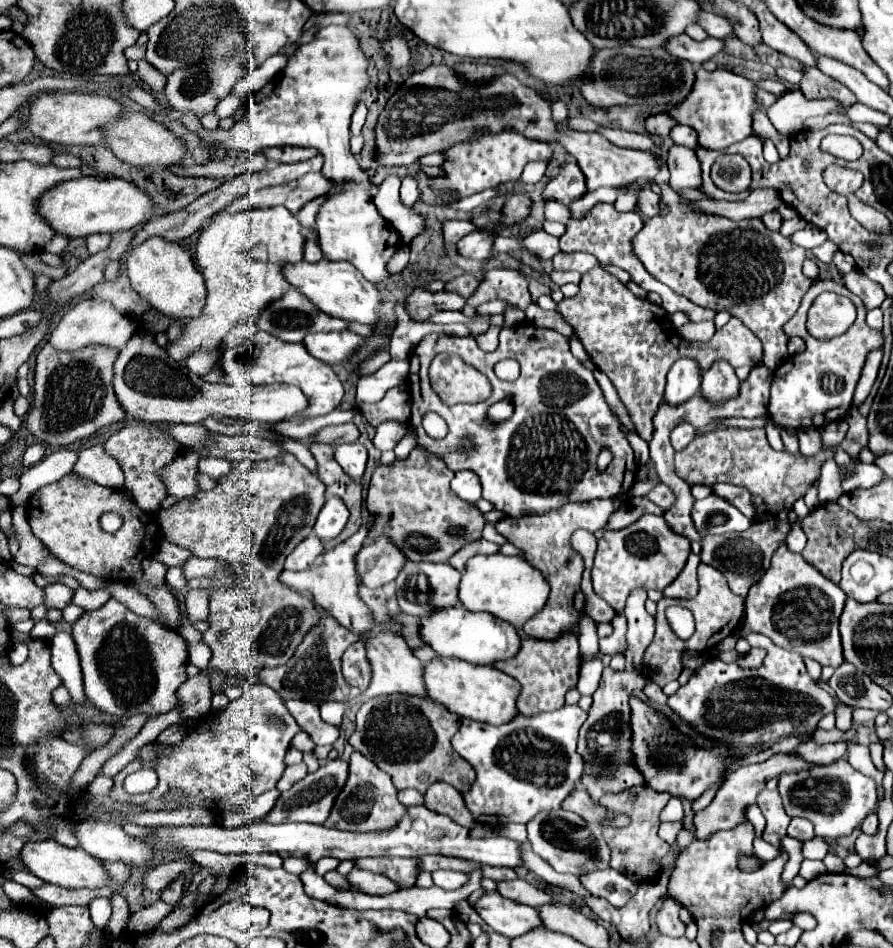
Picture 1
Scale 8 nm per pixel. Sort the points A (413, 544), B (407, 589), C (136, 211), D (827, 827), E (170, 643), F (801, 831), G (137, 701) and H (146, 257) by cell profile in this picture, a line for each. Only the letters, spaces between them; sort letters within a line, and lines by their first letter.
A
B
C
D
E G
F
H

